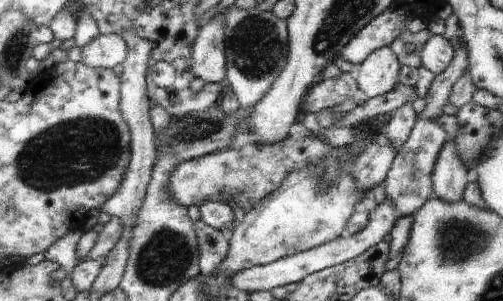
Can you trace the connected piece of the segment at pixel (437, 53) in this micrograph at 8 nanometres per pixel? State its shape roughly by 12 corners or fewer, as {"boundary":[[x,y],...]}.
{"boundary":[[433,35],[422,53],[423,67],[445,73],[456,49],[444,35]]}

